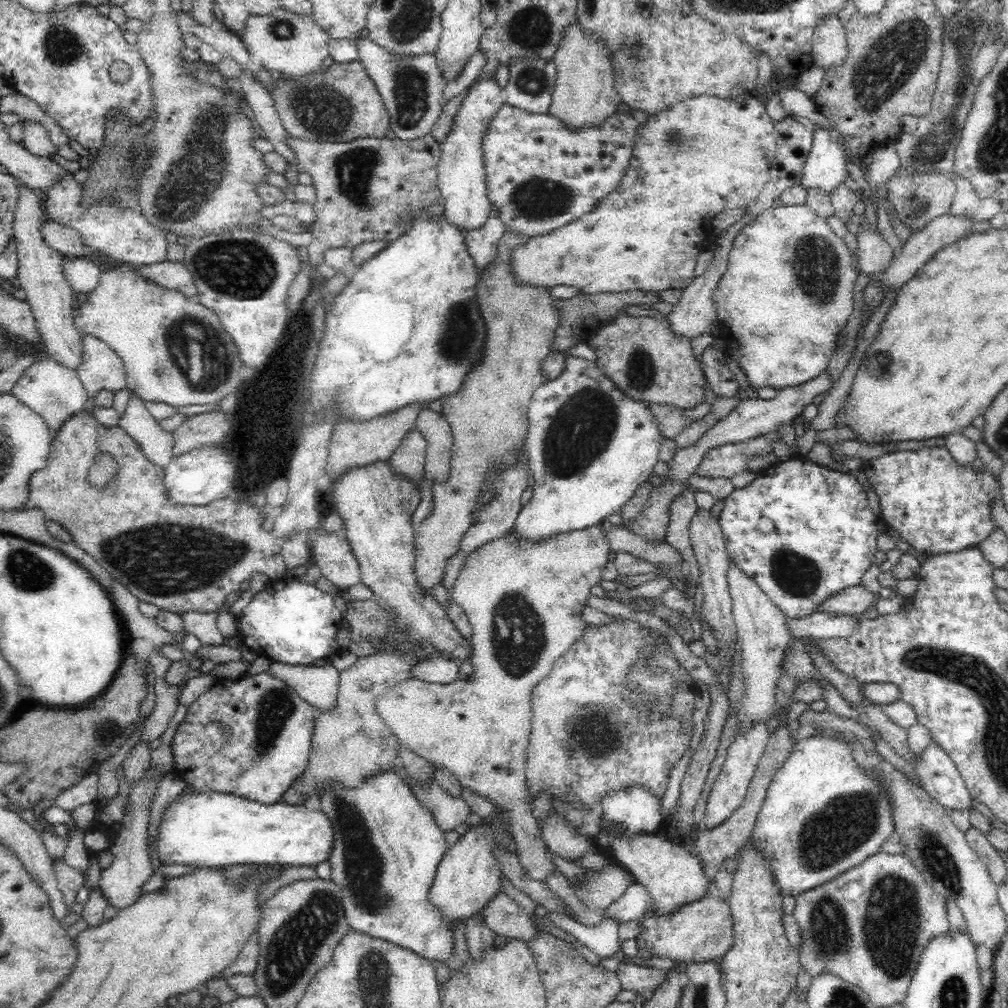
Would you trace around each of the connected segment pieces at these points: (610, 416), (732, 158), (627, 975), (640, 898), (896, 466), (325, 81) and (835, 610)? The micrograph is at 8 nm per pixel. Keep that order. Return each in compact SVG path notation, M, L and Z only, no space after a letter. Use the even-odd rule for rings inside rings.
M565 354L565 367L555 379L549 379L542 386L539 386L532 395L529 409L527 412L528 427L525 447L529 459L529 467L534 476L534 493L532 499L518 513L509 536L516 536L517 540L526 540L532 542L546 541L547 538L554 537L558 533L572 532L573 530L582 530L588 526L602 523L609 514L620 512L624 504L634 496L634 492L640 488L640 485L646 482L648 477L652 477L654 465L660 461L660 442L662 436L657 426L653 424L653 417L649 416L649 410L645 408L642 401L635 401L626 396L615 384L608 378L597 366L596 362L588 361L578 356Z
M694 95L690 100L673 103L664 110L648 116L645 123L640 124L636 134L634 148L627 172L619 185L618 192L608 194L608 197L599 201L598 207L583 217L576 218L567 226L554 230L552 233L536 238L529 237L525 243L513 247L510 254L509 268L517 284L529 285L529 288L549 290L558 284L575 286L578 292L584 294L596 294L602 292L626 292L628 290L650 290L657 292L669 288L683 289L690 281L697 277L695 274L696 257L701 252L690 250L704 242L704 238L712 236L712 220L720 212L728 209L743 209L751 200L758 196L770 178L770 165L775 157L776 137L775 122L766 112L765 105L756 96L750 97L750 106L744 104L744 100L720 100L715 95Z
M620 963L616 971L621 988L632 990L640 994L652 993L658 989L669 974L666 970L658 970L655 967L639 966L631 963Z
M634 882L626 888L626 892L618 900L604 910L604 917L614 919L618 925L640 920L651 904L646 887Z
M931 445L918 450L890 452L880 458L864 461L862 470L880 499L881 524L896 530L900 538L908 542L924 561L942 553L959 553L972 547L977 548L980 542L996 531L996 524L992 520L992 502L998 504L1003 500L998 480L986 470L974 474L974 468L955 462L946 448Z
M358 59L321 67L296 80L277 80L273 86L270 96L284 129L292 137L314 142L350 142L357 138L384 138L389 130L390 117L383 100Z
M860 584L829 596L817 606L817 610L830 614L855 615L863 613L875 600L874 594Z

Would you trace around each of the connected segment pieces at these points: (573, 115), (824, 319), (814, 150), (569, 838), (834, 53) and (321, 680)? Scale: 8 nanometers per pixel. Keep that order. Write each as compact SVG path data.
M580 23L567 27L566 38L560 42L553 63L556 65L557 84L548 113L559 116L568 127L576 128L598 124L608 115L619 113L622 100L613 84L609 53L585 36Z
M781 205L777 208L763 210L752 222L734 238L732 250L730 250L727 269L717 282L713 290L712 298L716 307L718 336L726 346L729 356L742 368L749 382L750 388L774 388L783 389L793 387L812 380L822 371L826 371L828 362L836 350L836 342L839 341L840 330L843 330L852 314L854 306L854 283L859 271L856 268L856 261L852 260L852 253L846 247L844 241L832 232L826 219L818 216L808 205Z
M823 127L814 131L801 185L806 189L820 189L832 193L848 176L847 160L838 141Z
M555 810L553 815L548 815L541 824L538 824L538 828L547 850L566 860L573 862L588 853L587 838L570 830Z
M838 14L825 17L813 34L812 63L828 69L841 65L847 56L847 36L845 26L840 23Z
M272 661L267 673L284 681L302 700L311 704L315 709L315 718L335 710L340 682L340 671L336 667L328 663L317 667Z

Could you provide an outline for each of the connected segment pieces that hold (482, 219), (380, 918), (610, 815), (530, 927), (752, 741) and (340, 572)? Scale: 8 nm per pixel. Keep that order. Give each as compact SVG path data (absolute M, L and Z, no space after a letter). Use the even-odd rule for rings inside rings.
M488 78L487 81L480 81L478 85L474 85L467 98L463 100L463 106L455 118L455 126L452 126L452 130L440 146L437 183L444 199L443 216L452 227L465 233L483 229L488 217L491 216L492 206L487 197L481 134L493 112L504 103L500 95L501 89L496 78Z
M385 768L356 787L348 787L334 779L325 779L318 787L320 810L328 815L334 831L329 863L331 880L341 890L342 907L349 929L382 941L412 950L428 961L446 963L453 952L452 926L429 905L428 891L438 865L447 851L445 832L436 825L431 811L419 801L418 795L395 769Z
M644 785L610 791L600 801L602 818L608 823L622 823L628 832L656 833L662 822L662 799Z
M502 892L490 899L478 916L483 917L484 923L498 938L520 940L527 944L538 934L531 916Z
M770 718L760 721L754 728L746 733L740 733L734 738L731 745L727 748L727 755L722 765L720 774L716 777L712 785L706 806L704 816L697 821L698 828L702 830L715 829L716 826L728 820L732 813L742 806L744 802L752 775L757 769L758 761L768 744L770 734L767 729L767 722Z
M322 526L307 533L314 564L318 564L322 575L336 585L340 593L345 595L351 586L361 582L359 565L346 537L338 538Z

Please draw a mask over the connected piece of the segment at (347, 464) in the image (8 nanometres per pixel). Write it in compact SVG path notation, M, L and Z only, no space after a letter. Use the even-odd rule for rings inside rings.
M418 403L409 405L404 409L372 418L364 422L340 421L334 426L332 436L329 439L328 455L322 475L328 478L328 491L337 481L340 481L350 470L368 467L374 462L386 462L392 454L400 447L404 436L410 430L416 429L416 421L419 410L422 408Z

